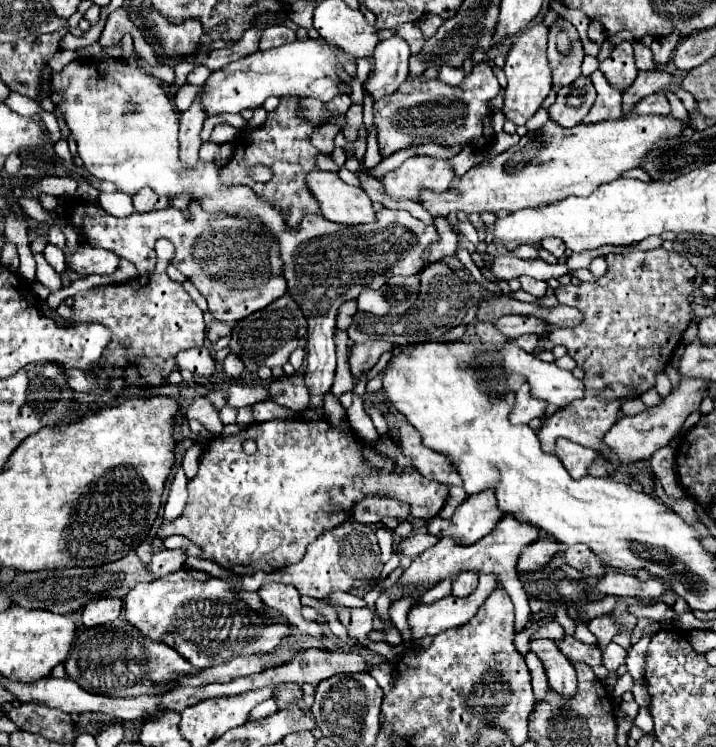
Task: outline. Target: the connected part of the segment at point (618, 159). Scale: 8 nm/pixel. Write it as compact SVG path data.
M630 114L628 118L618 118L618 120L606 120L598 124L578 124L574 128L560 128L556 122L548 120L548 124L536 132L530 132L520 138L520 142L506 152L484 160L476 166L472 166L464 176L454 180L452 186L446 192L432 192L432 190L422 190L420 192L420 204L424 210L428 210L432 216L448 216L450 212L498 212L498 210L522 210L522 208L538 208L546 204L554 204L558 200L564 200L568 196L590 196L600 184L612 182L622 176L622 172L630 168L638 168L652 144L662 138L672 138L678 136L684 130L684 124L674 118L674 116L638 116Z

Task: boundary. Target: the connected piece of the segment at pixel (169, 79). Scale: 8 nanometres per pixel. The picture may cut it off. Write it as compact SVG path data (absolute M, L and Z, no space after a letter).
M134 50L134 56L138 59L139 64L145 69L145 71L156 78L160 78L162 82L166 84L172 84L174 82L174 70L168 66L168 64L160 64L160 66L150 66L147 64L140 55Z

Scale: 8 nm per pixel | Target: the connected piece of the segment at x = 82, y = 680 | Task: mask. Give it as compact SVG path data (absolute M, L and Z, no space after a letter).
M116 618L100 628L86 628L74 642L68 660L64 662L66 672L76 680L84 690L92 694L108 696L140 696L156 694L172 674L198 674L200 670L192 668L186 658L182 658L164 642L152 642L144 638L126 618Z

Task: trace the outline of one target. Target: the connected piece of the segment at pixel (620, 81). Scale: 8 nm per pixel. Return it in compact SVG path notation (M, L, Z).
M620 42L610 58L606 58L604 62L600 62L598 70L604 74L604 78L620 92L628 90L628 86L632 86L638 70L634 64L634 50L630 42Z

